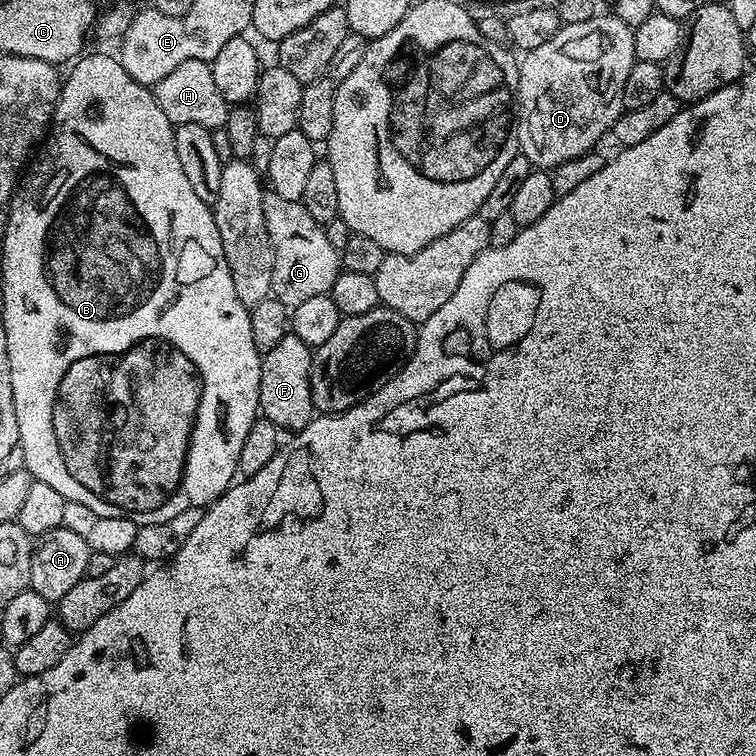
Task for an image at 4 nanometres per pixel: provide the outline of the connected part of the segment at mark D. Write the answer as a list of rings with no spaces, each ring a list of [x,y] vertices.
[[[598,14],[590,18],[590,22],[563,25],[550,42],[542,42],[538,50],[523,53],[518,64],[520,73],[514,116],[519,155],[526,157],[533,169],[551,170],[562,162],[570,162],[570,158],[593,151],[599,145],[596,143],[611,133],[614,122],[625,111],[622,90],[626,86],[626,77],[637,62],[633,31],[615,14]]]

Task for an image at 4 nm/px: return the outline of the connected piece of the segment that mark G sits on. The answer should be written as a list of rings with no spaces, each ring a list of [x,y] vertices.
[[[271,190],[264,193],[264,217],[268,237],[272,243],[272,261],[274,262],[272,296],[286,305],[295,306],[298,302],[306,302],[306,298],[331,293],[342,269],[339,251],[334,246],[330,246],[324,233],[324,225],[314,222],[314,218],[310,218],[310,210],[306,210],[306,206],[300,201],[282,198],[282,194]]]

